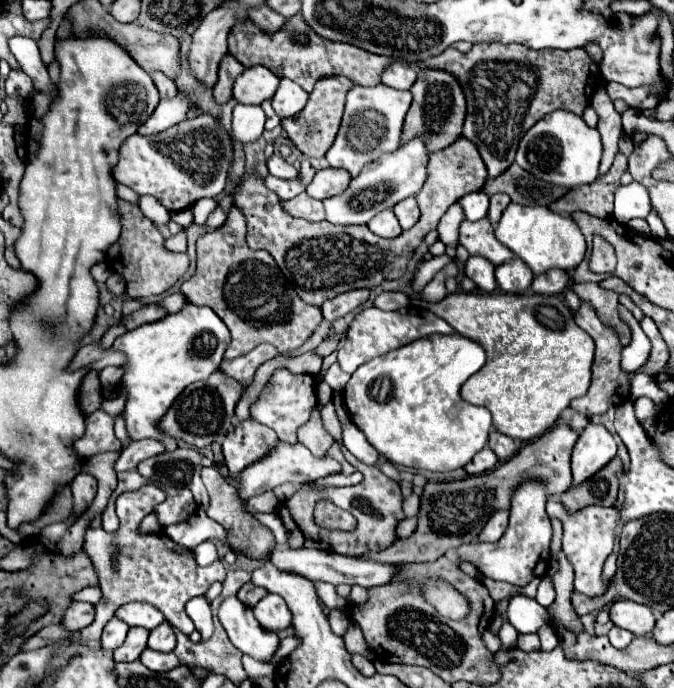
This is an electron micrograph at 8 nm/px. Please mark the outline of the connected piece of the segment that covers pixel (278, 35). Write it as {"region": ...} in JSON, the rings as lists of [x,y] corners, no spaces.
{"region":[[[292,16],[286,22],[286,26],[274,34],[260,30],[250,20],[244,24],[236,24],[228,34],[228,52],[234,54],[238,58],[238,62],[242,62],[246,68],[266,66],[278,78],[294,80],[306,92],[312,92],[314,82],[318,78],[336,76],[336,74],[342,74],[360,86],[374,86],[380,82],[384,68],[388,68],[392,62],[400,62],[398,58],[378,56],[378,54],[360,50],[352,44],[322,40],[314,30],[310,30],[306,26],[306,22],[300,16]]]}

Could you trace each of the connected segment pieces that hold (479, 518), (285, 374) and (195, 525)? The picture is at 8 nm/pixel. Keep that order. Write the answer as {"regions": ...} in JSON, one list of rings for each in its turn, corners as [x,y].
{"regions":[[[[560,422],[538,440],[528,442],[516,456],[490,472],[454,482],[426,482],[414,534],[408,538],[398,538],[390,548],[382,552],[364,552],[362,558],[380,562],[434,562],[450,548],[456,550],[466,542],[478,540],[478,534],[482,532],[490,516],[496,510],[508,510],[514,490],[526,480],[542,480],[548,488],[548,494],[552,496],[566,492],[572,484],[570,454],[576,440],[578,434],[572,432],[564,422]]],[[[280,368],[274,372],[266,388],[260,392],[260,398],[252,404],[250,416],[258,420],[260,424],[270,426],[280,440],[284,442],[298,442],[296,440],[296,430],[310,418],[310,410],[316,404],[316,390],[314,390],[314,376],[294,376],[286,368]]],[[[201,509],[192,514],[186,522],[170,525],[164,532],[176,544],[190,550],[209,539],[228,542],[226,530],[218,522],[206,516],[205,511]]]]}

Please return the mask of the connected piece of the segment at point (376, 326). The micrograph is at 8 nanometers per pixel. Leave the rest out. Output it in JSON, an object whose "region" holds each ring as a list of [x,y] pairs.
{"region":[[[364,308],[362,312],[358,312],[354,316],[354,320],[350,322],[350,328],[346,332],[346,342],[340,344],[338,348],[338,364],[342,366],[344,372],[352,374],[358,366],[370,362],[372,358],[384,356],[386,352],[396,350],[402,344],[410,344],[422,336],[430,336],[430,334],[452,334],[454,328],[450,324],[446,324],[442,318],[438,318],[436,314],[432,314],[430,310],[424,308],[404,308],[404,310],[394,310],[394,312],[386,312],[380,308]]]}

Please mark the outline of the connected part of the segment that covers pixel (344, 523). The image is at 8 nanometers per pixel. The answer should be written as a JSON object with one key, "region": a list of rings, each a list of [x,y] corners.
{"region":[[[320,500],[316,504],[314,511],[315,522],[322,528],[340,528],[340,530],[350,530],[354,528],[356,520],[336,504],[330,504],[330,500]]]}

